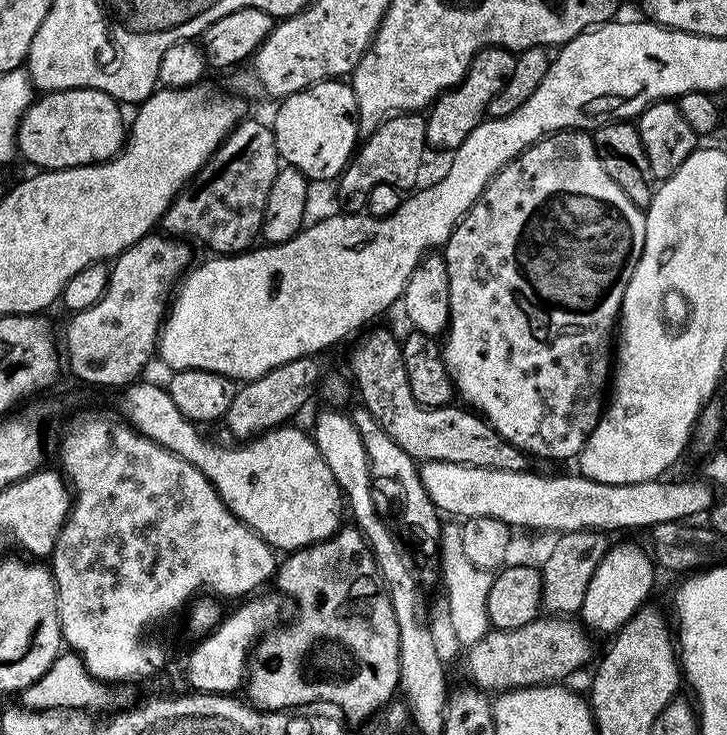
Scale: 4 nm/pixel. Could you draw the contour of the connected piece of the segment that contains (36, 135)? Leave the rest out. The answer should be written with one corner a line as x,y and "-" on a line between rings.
68,88
65,92
49,92
41,95
20,117
16,126
16,147
19,155
37,169
77,168
83,164
98,164
113,159
126,143
126,120
116,113
118,101
110,94
93,88

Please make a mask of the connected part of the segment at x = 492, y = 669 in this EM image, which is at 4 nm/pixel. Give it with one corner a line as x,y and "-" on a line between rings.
544,614
541,615
539,618
530,621
526,626
518,626
517,628
497,628
495,630
489,630
485,632
483,638
480,640
475,640
473,644
467,645
466,652
468,652
468,657
465,658
464,664
468,667
468,676
473,685
476,688
483,690
488,694
496,694
499,693
501,690
511,690
517,686
543,686
546,684
555,681
557,678
556,676
568,676
571,672
576,672
579,670
583,664
591,665
594,660
594,655
592,656
592,652
588,649
588,636
586,633
585,625
581,623
579,619
573,618
571,615
568,614

